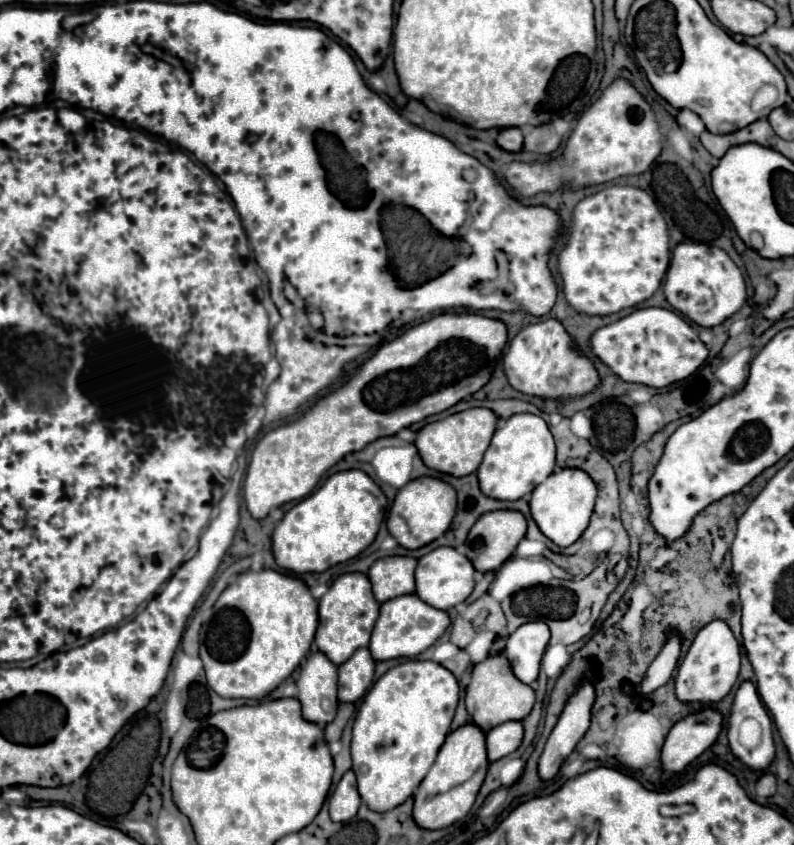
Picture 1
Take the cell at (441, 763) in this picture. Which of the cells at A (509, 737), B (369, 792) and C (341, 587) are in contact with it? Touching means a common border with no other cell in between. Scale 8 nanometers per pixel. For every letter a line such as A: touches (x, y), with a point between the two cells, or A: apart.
A: touches (486, 747)
B: touches (432, 764)
C: apart

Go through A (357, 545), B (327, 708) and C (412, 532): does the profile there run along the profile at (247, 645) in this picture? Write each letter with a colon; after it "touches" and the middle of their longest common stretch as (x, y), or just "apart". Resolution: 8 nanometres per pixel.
A: touches (293, 574)
B: touches (304, 658)
C: apart

